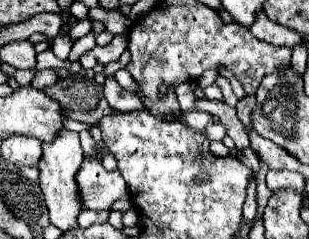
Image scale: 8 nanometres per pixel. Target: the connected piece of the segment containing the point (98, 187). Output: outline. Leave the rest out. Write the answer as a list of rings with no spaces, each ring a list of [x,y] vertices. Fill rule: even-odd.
[[[96,147],[96,149],[98,149],[98,157],[86,157],[84,159],[82,171],[78,175],[78,189],[82,193],[82,203],[84,203],[86,209],[110,209],[110,205],[116,199],[120,199],[120,197],[124,197],[128,193],[128,187],[126,187],[126,183],[124,183],[124,179],[122,179],[122,175],[118,171],[108,173],[102,167],[102,163],[100,163],[102,147]]]

